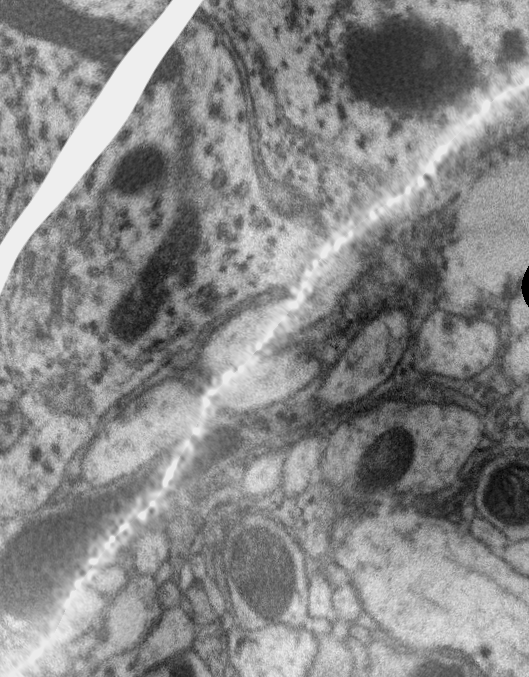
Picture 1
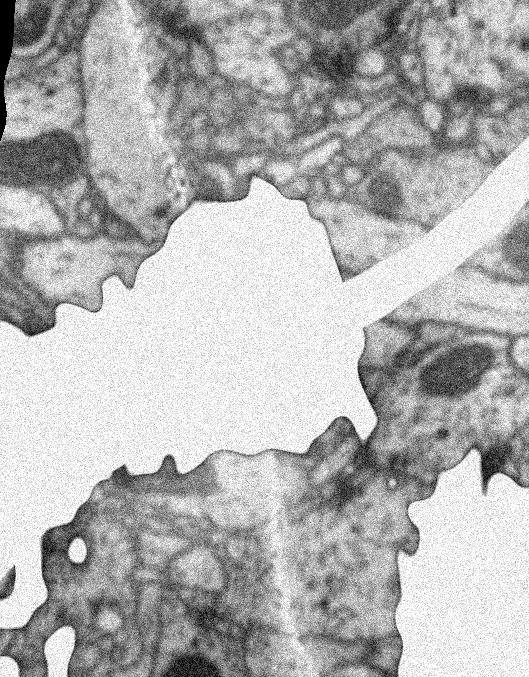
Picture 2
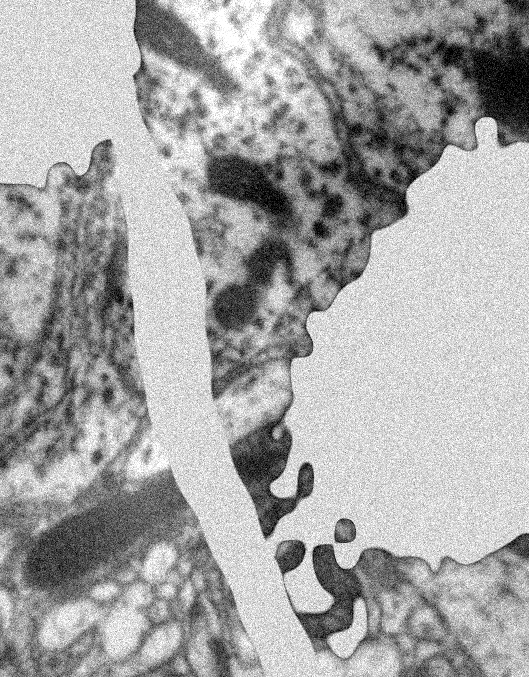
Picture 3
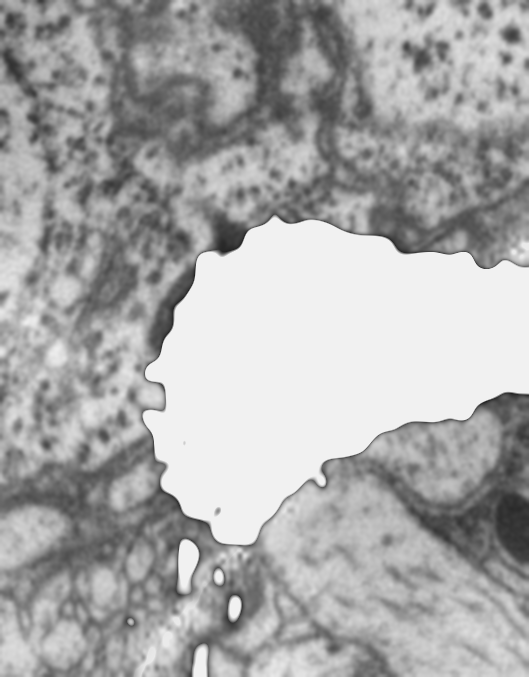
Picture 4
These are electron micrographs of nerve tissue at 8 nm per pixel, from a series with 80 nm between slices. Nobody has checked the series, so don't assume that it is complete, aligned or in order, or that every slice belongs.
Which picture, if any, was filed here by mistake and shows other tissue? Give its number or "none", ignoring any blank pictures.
2

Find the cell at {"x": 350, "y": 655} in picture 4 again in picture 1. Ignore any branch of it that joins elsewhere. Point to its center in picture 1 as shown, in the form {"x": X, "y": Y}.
{"x": 274, "y": 667}

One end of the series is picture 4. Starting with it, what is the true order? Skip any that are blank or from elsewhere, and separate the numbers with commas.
4, 3, 1

